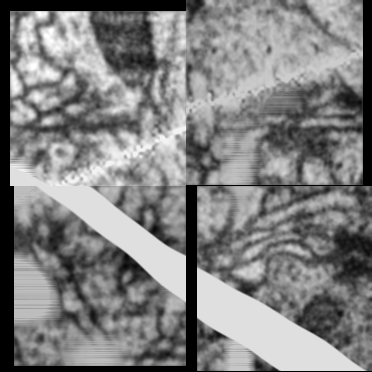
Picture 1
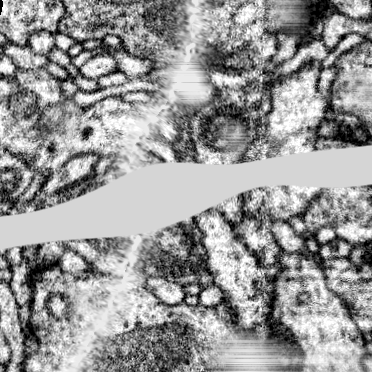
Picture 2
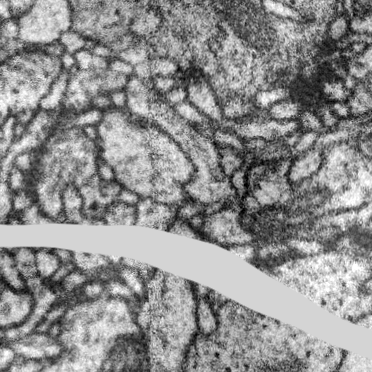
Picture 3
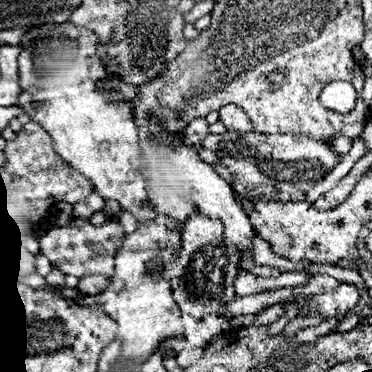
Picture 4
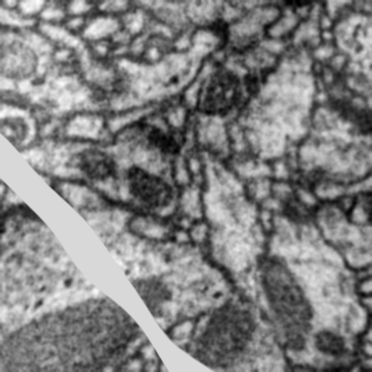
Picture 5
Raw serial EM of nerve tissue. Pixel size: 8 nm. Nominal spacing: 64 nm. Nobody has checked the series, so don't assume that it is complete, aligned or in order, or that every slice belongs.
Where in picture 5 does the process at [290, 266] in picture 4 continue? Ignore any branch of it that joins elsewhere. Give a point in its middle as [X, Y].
[176, 117]

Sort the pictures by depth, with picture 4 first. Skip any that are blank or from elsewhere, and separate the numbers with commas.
4, 2, 5, 3, 1

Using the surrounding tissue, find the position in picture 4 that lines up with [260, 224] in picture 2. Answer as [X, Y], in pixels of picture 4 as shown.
[165, 210]

